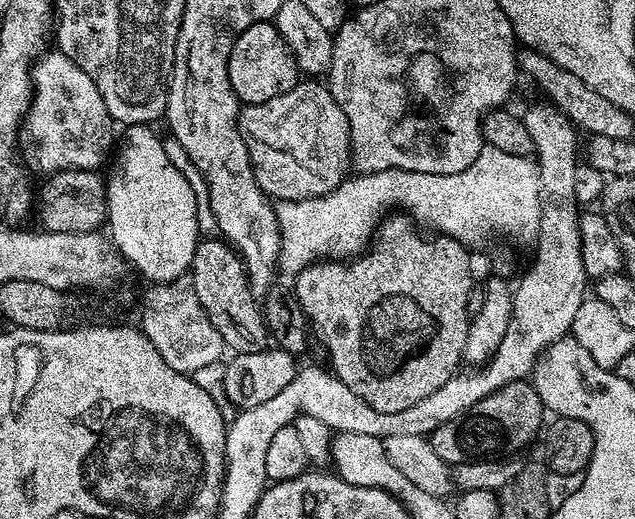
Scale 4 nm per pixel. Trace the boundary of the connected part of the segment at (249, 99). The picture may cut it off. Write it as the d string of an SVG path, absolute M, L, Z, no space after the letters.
M272 21L251 24L251 28L247 28L237 37L231 48L227 76L238 103L246 106L263 104L263 100L271 100L295 88L299 81L295 60Z

